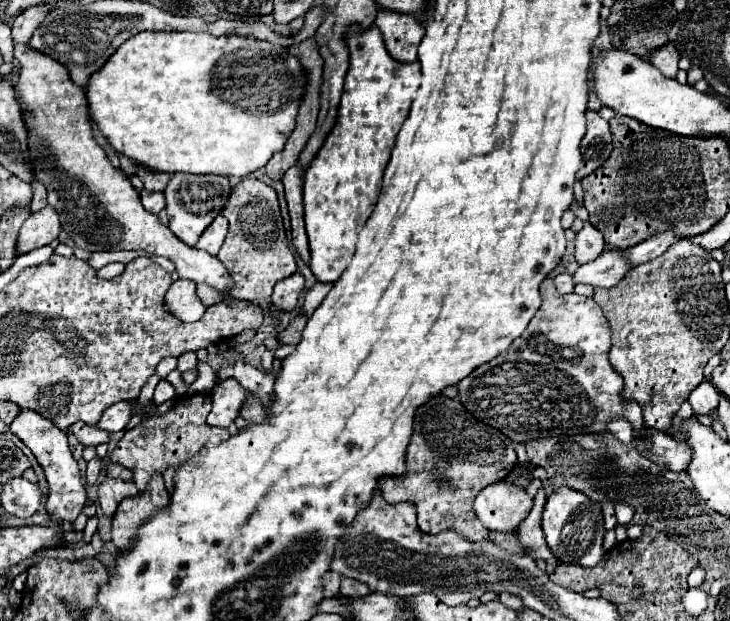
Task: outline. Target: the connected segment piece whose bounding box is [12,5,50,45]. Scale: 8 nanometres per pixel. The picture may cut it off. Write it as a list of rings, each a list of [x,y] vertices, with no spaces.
[[[40,5],[40,7],[34,7],[34,9],[28,9],[28,11],[20,13],[16,17],[16,21],[12,23],[12,39],[14,39],[14,43],[28,45],[30,43],[30,35],[42,23],[42,19],[46,17],[48,11],[50,11],[50,7]]]

